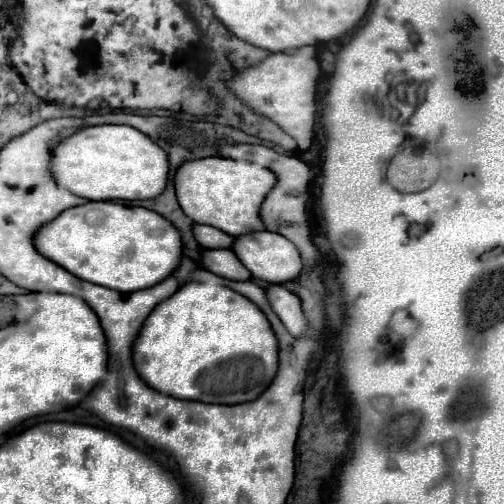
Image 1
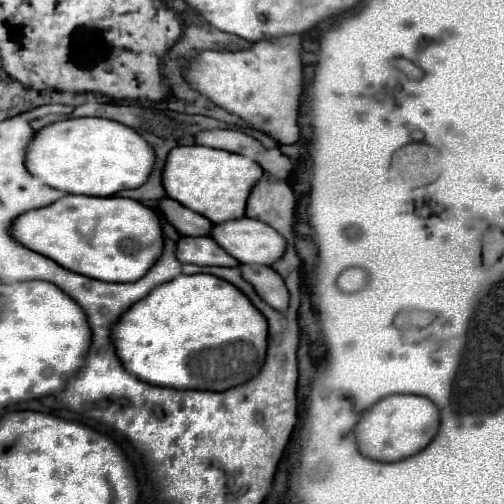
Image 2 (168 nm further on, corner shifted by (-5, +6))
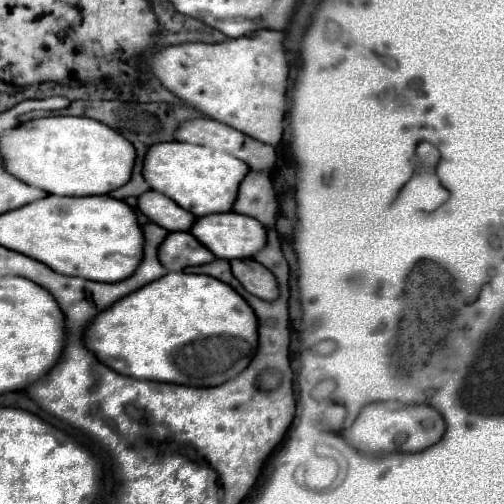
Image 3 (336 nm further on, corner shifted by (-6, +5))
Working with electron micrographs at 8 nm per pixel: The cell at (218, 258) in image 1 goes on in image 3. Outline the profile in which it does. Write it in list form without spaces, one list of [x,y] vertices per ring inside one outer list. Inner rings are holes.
[[[185,231],[169,233],[159,245],[159,261],[167,271],[179,271],[189,265],[203,265],[213,259],[213,253]]]

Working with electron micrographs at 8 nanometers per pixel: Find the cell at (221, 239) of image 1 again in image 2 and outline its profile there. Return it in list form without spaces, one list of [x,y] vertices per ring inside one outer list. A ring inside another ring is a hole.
[[[172,198],[160,200],[160,208],[162,208],[166,220],[184,236],[210,236],[210,232],[214,228],[214,224],[208,218],[192,212],[190,208],[184,208],[182,204],[178,204]]]

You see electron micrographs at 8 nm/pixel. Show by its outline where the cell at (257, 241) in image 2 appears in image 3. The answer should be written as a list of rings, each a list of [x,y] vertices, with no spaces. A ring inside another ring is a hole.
[[[215,213],[215,215],[207,215],[207,217],[199,217],[195,219],[195,227],[191,227],[191,235],[195,235],[195,239],[199,239],[199,243],[203,243],[215,257],[219,259],[249,259],[253,257],[257,251],[263,249],[267,235],[265,235],[265,227],[247,215],[239,215],[239,213]]]

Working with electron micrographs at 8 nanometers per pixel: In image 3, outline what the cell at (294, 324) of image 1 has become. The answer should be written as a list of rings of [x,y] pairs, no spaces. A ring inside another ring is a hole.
[[[233,259],[231,271],[233,271],[235,279],[239,279],[239,283],[251,295],[255,295],[263,301],[277,299],[277,295],[279,295],[277,281],[275,281],[273,273],[267,267],[263,267],[261,263],[257,263],[253,259]]]

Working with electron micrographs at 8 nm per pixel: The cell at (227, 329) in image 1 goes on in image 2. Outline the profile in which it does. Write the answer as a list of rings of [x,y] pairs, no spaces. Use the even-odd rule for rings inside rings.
[[[180,274],[174,280],[154,288],[146,300],[136,302],[122,314],[112,330],[116,352],[128,372],[154,386],[178,390],[224,392],[252,380],[266,360],[268,322],[260,310],[234,284],[212,274]]]

